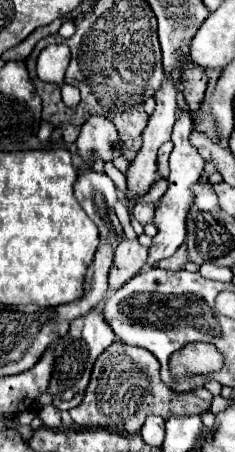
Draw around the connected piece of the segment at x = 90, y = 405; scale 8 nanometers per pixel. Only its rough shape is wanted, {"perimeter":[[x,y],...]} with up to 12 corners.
{"perimeter":[[114,342],[94,364],[76,426],[138,434],[146,416],[210,404],[160,380],[152,352]]}

